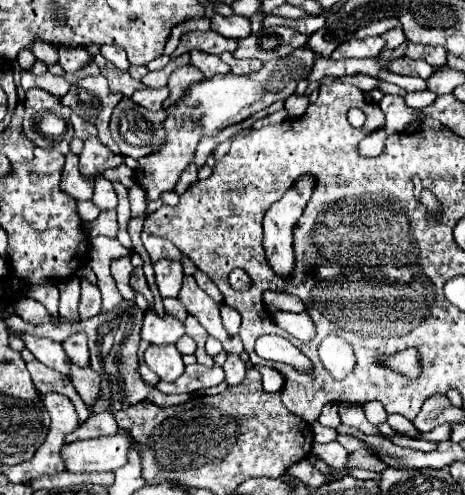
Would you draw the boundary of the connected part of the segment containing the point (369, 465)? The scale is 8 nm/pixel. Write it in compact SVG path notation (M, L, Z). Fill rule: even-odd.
M364 450L364 452L348 454L346 468L366 468L366 470L372 470L372 472L382 472L384 468L388 468L388 464L384 464L378 456Z

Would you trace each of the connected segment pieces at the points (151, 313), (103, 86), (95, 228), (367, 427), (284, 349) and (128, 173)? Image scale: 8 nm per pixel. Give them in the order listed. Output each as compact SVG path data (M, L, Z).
M148 304L144 326L142 326L142 338L150 344L174 344L184 334L184 324L170 316L158 316L154 310L154 304Z
M88 76L84 80L78 80L70 92L60 100L64 106L68 106L74 114L84 118L86 122L94 124L98 128L98 138L102 144L106 144L114 154L120 154L120 148L110 136L110 116L116 104L124 96L110 92L108 82L104 76Z
M106 210L100 212L100 216L92 222L84 222L84 230L88 232L90 238L94 236L108 236L108 238L116 238L118 232L118 224L116 224L116 212L114 210Z
M340 404L338 410L340 410L342 424L354 426L354 428L358 428L362 434L366 434L366 436L380 434L380 430L378 430L376 426L372 426L372 424L366 420L366 416L364 416L364 412L362 412L360 406L354 406L354 404Z
M262 336L256 340L256 354L264 360L278 360L292 364L300 372L310 372L312 362L286 338L282 336Z
M120 164L116 168L110 168L104 172L104 178L110 182L120 182L126 190L130 190L136 182L134 182L134 170L130 170L126 164Z

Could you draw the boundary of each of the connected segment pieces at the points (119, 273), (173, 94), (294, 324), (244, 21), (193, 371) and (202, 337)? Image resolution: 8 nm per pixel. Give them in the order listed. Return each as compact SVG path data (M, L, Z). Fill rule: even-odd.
M130 256L112 260L110 270L112 270L112 276L114 276L114 280L116 280L116 286L118 286L120 294L122 294L126 300L134 300L134 290L132 290L130 284L128 284L130 274L132 274L132 270L134 270L134 266L130 264Z
M184 66L184 68L178 68L176 72L172 72L172 76L170 76L170 80L168 80L168 88L170 88L170 96L168 96L168 100L164 100L164 104L162 104L162 108L170 108L176 100L180 100L184 94L186 94L186 90L194 84L194 82L202 82L204 80L204 76L202 76L202 72L196 68L196 66Z
M276 312L274 322L282 330L286 330L290 336L294 336L294 338L298 338L302 342L310 342L316 336L316 326L314 326L308 312L300 312L300 314Z
M216 14L212 18L212 30L226 36L226 38L240 40L250 34L250 20L244 16L236 16L236 14L232 14L232 16Z
M190 364L184 368L184 374L176 382L158 382L156 388L164 394L182 394L182 392L194 392L200 388L218 386L224 382L224 370L220 366L202 366L202 364Z
M188 316L188 318L184 320L184 324L186 324L186 334L198 344L198 354L196 354L196 356L202 356L202 352L204 352L204 342L206 342L206 338L208 338L208 332L204 330L204 326L202 326L194 316Z

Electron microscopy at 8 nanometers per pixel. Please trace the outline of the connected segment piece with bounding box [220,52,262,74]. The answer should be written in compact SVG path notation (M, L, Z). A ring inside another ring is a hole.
M228 52L220 54L220 58L232 68L232 74L248 74L248 72L256 72L256 70L260 70L260 66L262 66L258 60L238 60L238 58L234 58L234 56L228 54Z

